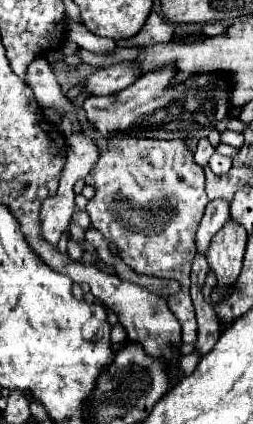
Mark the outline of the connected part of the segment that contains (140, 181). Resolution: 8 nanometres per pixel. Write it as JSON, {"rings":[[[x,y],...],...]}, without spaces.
{"rings":[[[36,58],[36,62],[28,66],[24,82],[32,88],[40,108],[54,108],[60,112],[60,116],[66,112],[78,116],[84,136],[96,142],[100,150],[92,172],[86,176],[86,184],[96,190],[94,198],[86,206],[92,226],[98,228],[104,238],[118,248],[120,258],[134,272],[144,276],[170,278],[181,284],[181,290],[169,296],[167,304],[180,322],[183,343],[191,343],[195,350],[180,358],[180,376],[171,381],[171,386],[174,387],[179,379],[195,370],[200,360],[195,344],[197,322],[190,297],[190,266],[196,254],[196,228],[208,204],[204,190],[204,170],[194,162],[194,152],[186,146],[184,140],[152,140],[122,134],[104,138],[100,132],[92,130],[94,126],[86,118],[84,110],[78,110],[62,94],[54,72],[44,58]]]}

